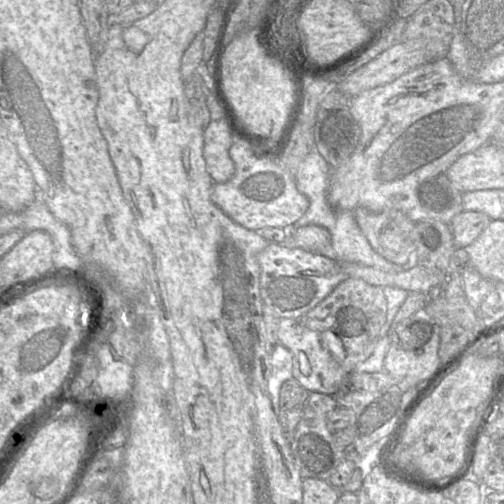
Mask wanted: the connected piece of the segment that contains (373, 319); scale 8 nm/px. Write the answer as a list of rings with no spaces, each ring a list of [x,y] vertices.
[[[347,278],[300,320],[307,328],[319,334],[324,347],[351,373],[374,351],[386,321],[386,314],[387,301],[383,287],[373,286],[359,278]]]

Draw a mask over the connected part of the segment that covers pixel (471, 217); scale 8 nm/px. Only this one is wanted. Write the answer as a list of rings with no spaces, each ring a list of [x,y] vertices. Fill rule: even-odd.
[[[462,211],[455,215],[449,223],[455,246],[465,248],[470,245],[490,222],[490,217],[482,212]]]

